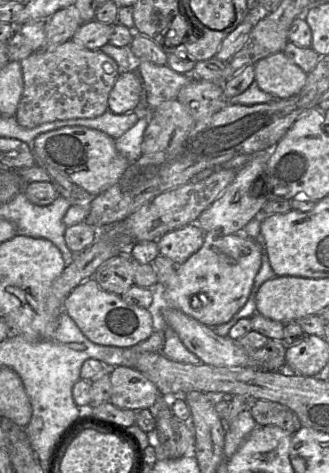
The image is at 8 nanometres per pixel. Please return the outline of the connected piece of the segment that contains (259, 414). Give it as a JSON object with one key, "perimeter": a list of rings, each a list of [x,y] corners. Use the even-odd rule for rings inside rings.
{"perimeter":[[[257,400],[250,411],[260,427],[278,426],[291,434],[295,434],[302,427],[296,413],[280,403]]]}

